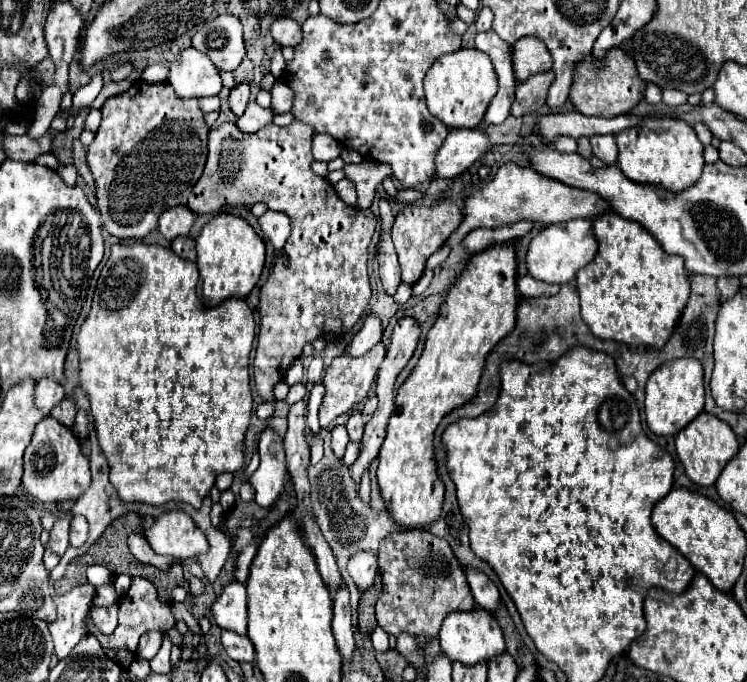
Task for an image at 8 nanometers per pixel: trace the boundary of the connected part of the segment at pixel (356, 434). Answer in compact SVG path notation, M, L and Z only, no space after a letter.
M355 409L347 421L347 433L351 441L359 441L363 437L363 419L361 419L361 409Z

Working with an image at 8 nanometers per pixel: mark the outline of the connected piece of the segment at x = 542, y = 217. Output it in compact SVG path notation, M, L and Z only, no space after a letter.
M505 163L503 167L499 167L499 173L485 187L479 189L473 185L465 187L463 201L465 201L465 221L446 241L451 248L461 243L465 235L477 227L495 229L501 225L511 225L521 219L531 219L533 223L551 225L579 217L593 219L597 215L611 211L609 201L603 199L601 195L563 185L561 181L539 177L539 173L535 173L531 167L519 167L515 163Z

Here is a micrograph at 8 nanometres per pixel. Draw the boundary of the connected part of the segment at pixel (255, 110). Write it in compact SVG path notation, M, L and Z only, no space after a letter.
M251 101L245 109L245 113L237 119L237 129L241 133L255 133L259 131L261 127L269 125L271 123L271 117L273 117L273 111L271 109L263 109L259 107L255 101Z

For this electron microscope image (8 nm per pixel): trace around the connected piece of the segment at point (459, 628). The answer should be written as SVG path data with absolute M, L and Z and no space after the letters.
M475 607L471 611L463 611L463 613L447 615L441 625L439 639L441 639L441 651L447 653L447 657L451 657L451 661L459 661L465 665L489 661L491 657L505 651L505 641L503 641L503 633L501 633L499 623L495 621L493 613L489 613L481 607Z

